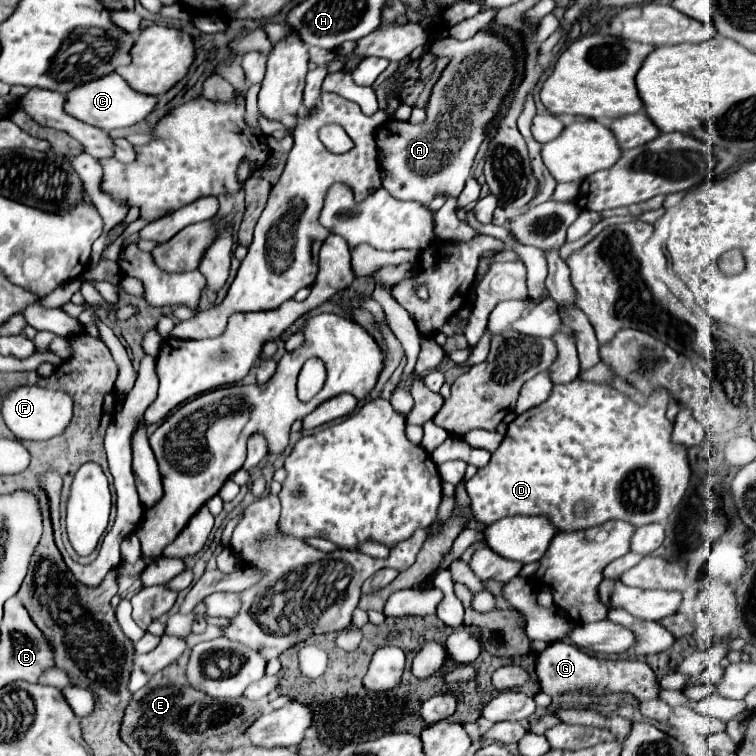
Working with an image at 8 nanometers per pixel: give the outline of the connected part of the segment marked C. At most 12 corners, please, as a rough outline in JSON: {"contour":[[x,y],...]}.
{"contour":[[116,72],[68,92],[64,112],[96,128],[144,120],[154,96]]}

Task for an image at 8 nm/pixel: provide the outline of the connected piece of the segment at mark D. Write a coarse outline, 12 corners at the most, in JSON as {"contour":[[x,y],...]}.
{"contour":[[580,378],[508,424],[475,519],[666,522],[668,392]]}

